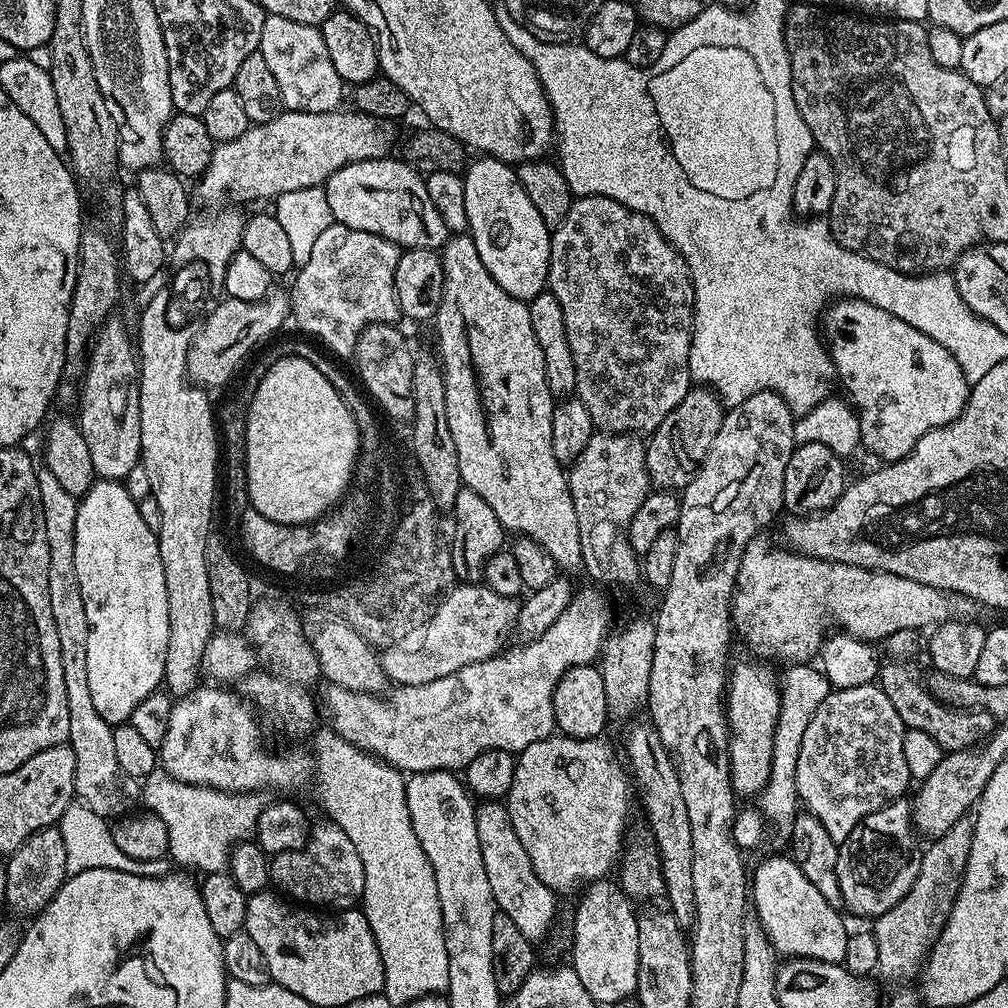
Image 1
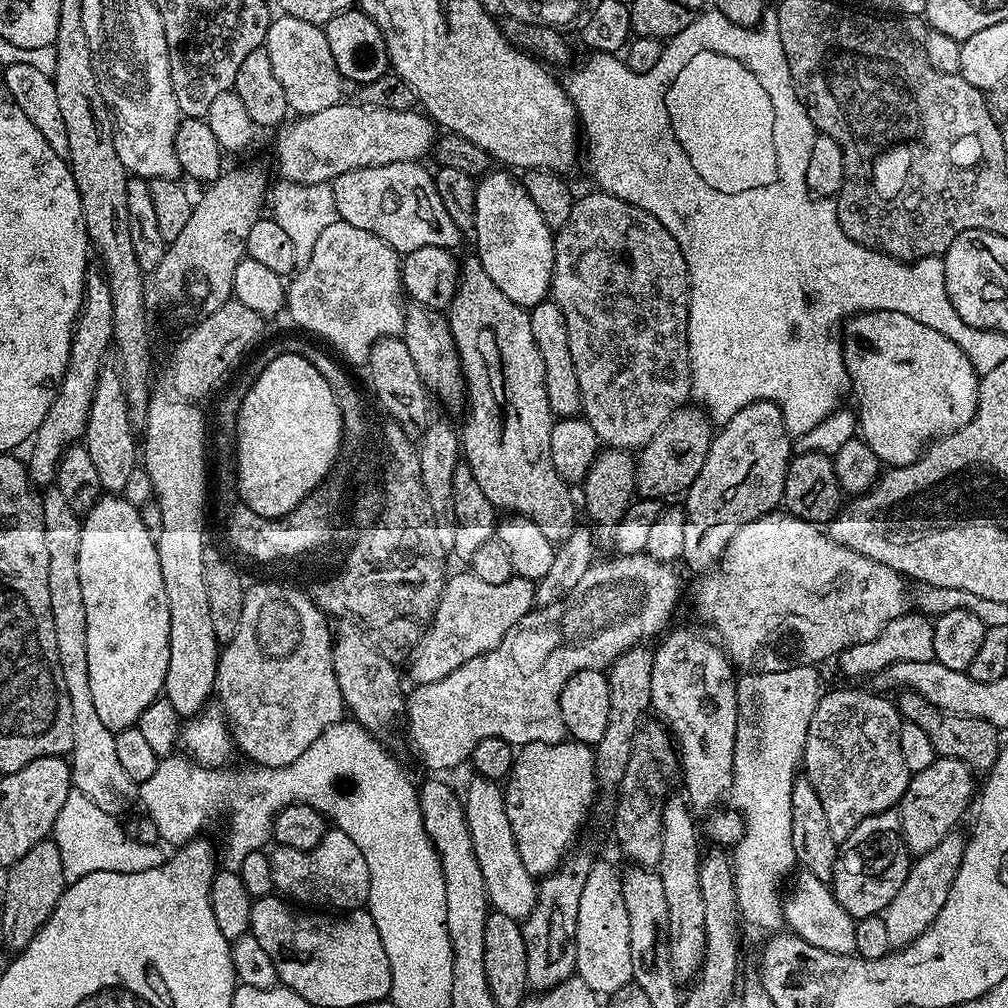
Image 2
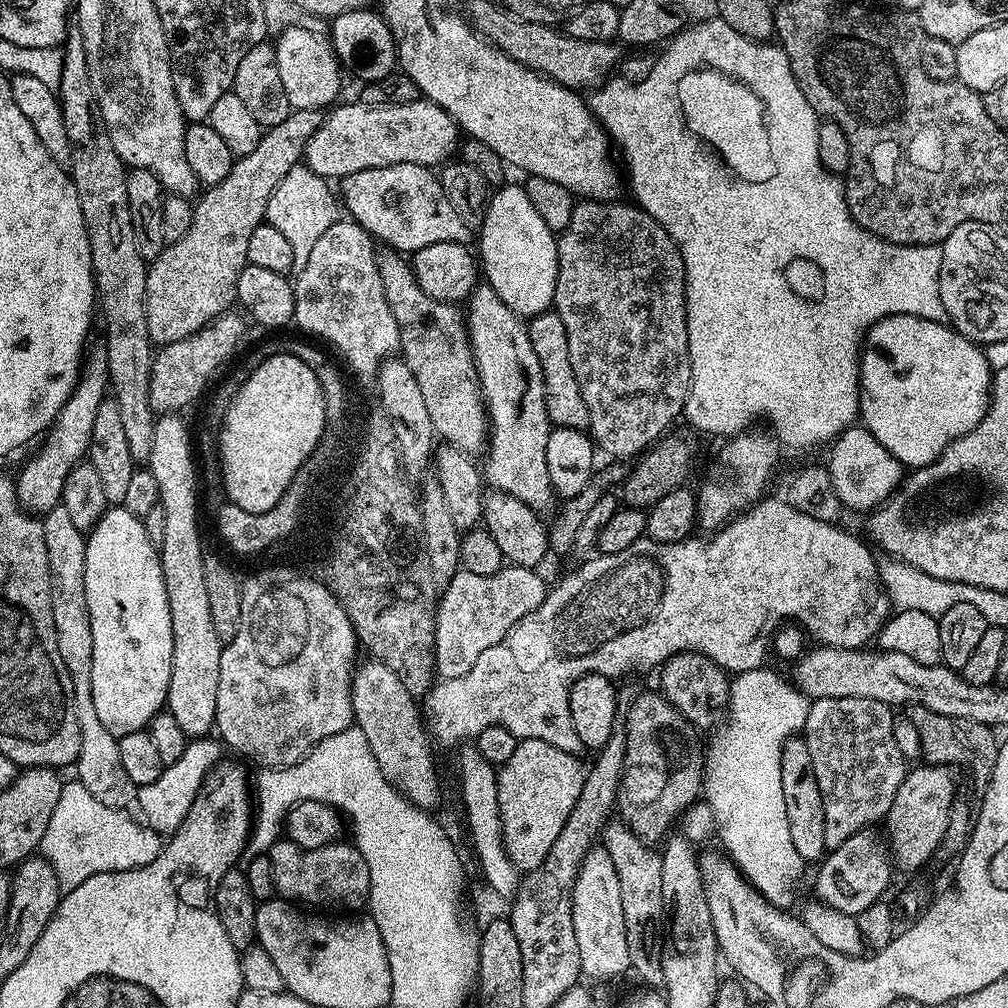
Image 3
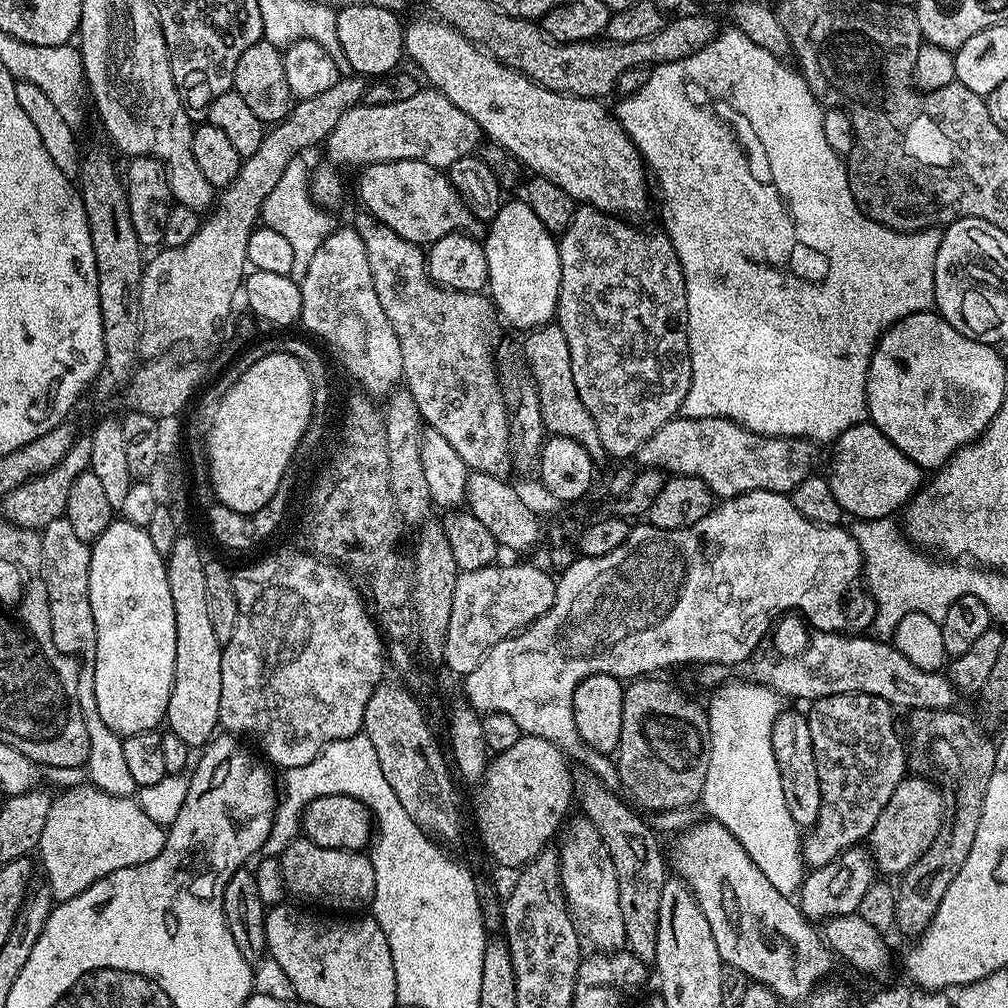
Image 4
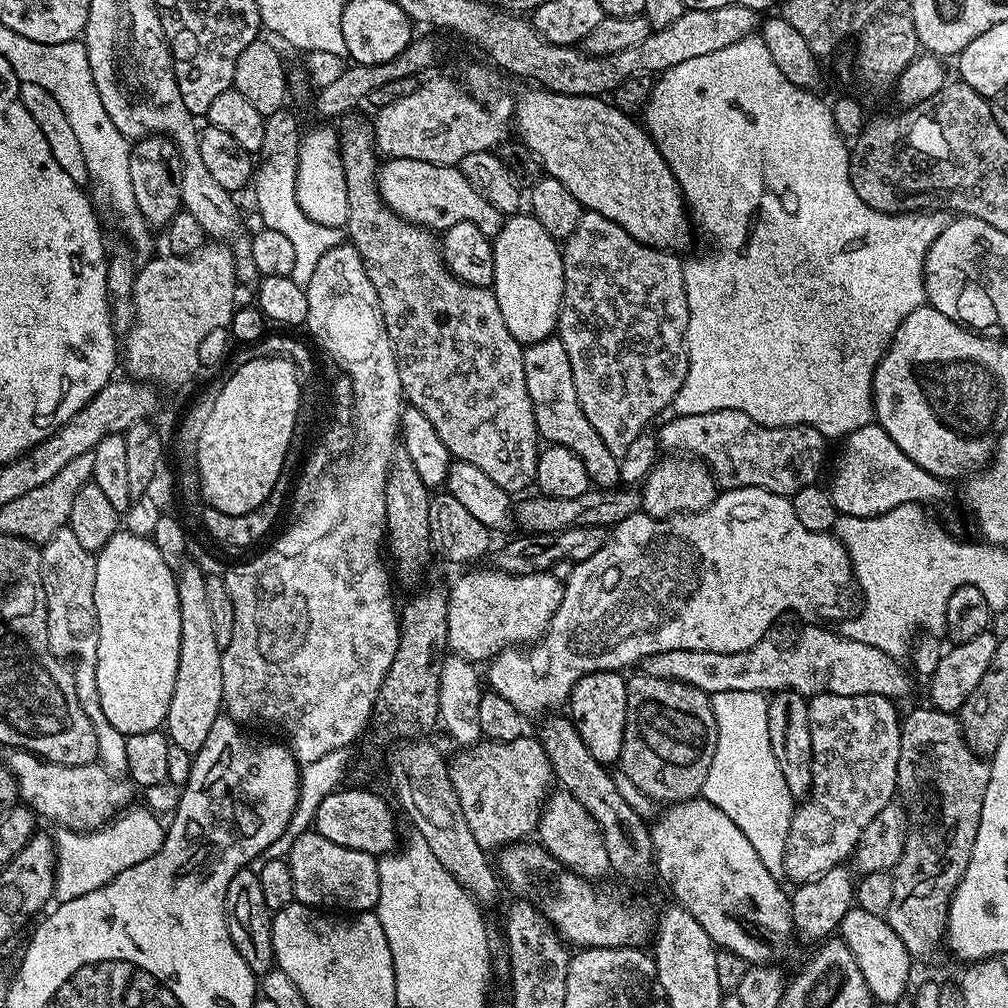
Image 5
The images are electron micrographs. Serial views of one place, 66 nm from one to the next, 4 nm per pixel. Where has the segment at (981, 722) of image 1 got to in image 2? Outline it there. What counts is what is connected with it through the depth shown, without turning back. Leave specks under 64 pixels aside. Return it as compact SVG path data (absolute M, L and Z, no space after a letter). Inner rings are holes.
M907 690L899 693L898 711L904 720L914 722L930 738L937 757L953 756L955 760L962 760L969 768L977 773L984 774L992 769L998 758L1002 741L1001 733L990 722L982 718L970 718L969 716L951 716L949 712L939 712L926 698L919 696L917 692Z

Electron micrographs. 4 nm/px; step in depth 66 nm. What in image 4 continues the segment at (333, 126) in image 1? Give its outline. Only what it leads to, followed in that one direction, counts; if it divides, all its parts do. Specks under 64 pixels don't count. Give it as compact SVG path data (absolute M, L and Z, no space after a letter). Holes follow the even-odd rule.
M431 86L421 87L418 94L403 102L394 102L394 106L370 106L361 103L351 108L338 126L328 135L327 163L332 166L340 164L381 164L391 160L421 160L430 166L447 170L463 156L471 156L481 147L480 128L446 94L437 92Z

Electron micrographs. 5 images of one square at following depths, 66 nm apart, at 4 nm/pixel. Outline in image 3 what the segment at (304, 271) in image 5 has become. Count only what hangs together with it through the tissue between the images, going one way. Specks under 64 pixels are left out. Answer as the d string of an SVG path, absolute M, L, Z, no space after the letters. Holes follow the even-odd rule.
M297 166L278 182L278 190L270 194L270 202L266 213L267 223L274 226L290 241L290 251L294 253L294 269L306 266L306 258L310 258L310 250L318 243L318 238L330 230L337 220L341 219L342 208L338 203L337 193L327 179L314 174L307 166Z

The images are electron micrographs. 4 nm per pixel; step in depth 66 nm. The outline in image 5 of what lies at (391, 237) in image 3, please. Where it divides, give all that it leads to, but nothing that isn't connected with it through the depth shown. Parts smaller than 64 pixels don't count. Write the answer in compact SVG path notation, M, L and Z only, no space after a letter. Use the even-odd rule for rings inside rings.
M414 158L385 159L376 173L376 191L382 203L394 214L429 230L443 230L454 226L454 222L472 222L482 234L495 238L506 219L505 213L498 211L482 193L470 186L459 167L450 164Z

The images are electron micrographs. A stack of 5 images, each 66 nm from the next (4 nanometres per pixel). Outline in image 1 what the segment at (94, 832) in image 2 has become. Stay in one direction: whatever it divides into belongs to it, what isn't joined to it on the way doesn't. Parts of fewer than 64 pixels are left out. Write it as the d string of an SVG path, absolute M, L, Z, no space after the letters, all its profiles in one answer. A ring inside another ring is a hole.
M74 802L63 812L58 825L66 849L66 866L69 875L84 873L90 869L114 869L123 873L138 874L139 876L166 876L171 873L170 858L142 860L134 859L124 854L114 842L109 821L84 804Z

